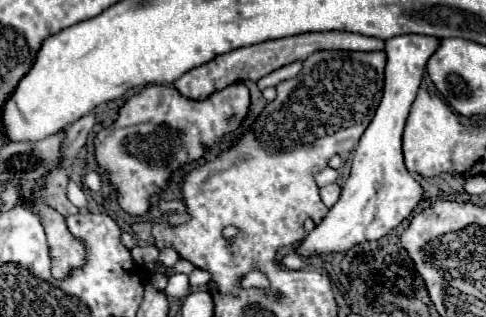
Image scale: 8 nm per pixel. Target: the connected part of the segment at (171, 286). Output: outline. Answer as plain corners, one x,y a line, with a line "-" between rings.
173,274
169,278
169,284
165,288
165,294
175,296
175,298
183,298
189,294
189,276
187,274

